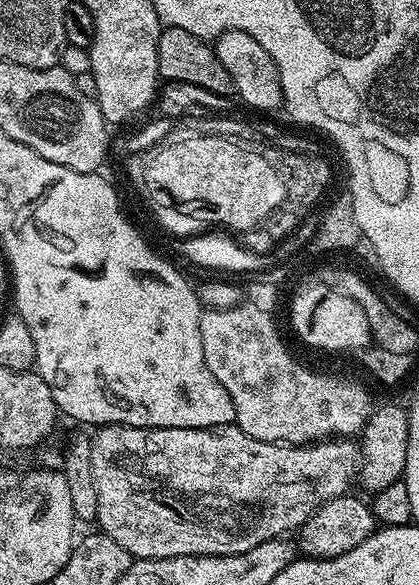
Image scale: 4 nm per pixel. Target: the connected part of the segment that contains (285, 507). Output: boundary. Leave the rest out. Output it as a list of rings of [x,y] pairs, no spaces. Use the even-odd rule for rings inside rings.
[[[236,424],[222,425],[219,429],[140,429],[130,425],[102,425],[91,437],[91,471],[95,475],[95,491],[99,495],[99,511],[96,524],[100,532],[106,533],[119,547],[129,552],[133,559],[182,557],[183,555],[231,555],[251,551],[259,543],[267,543],[276,537],[285,537],[300,529],[301,524],[325,501],[332,497],[343,497],[358,480],[361,471],[361,447],[356,440],[347,437],[315,441],[311,445],[287,445],[275,441],[251,439]]]

